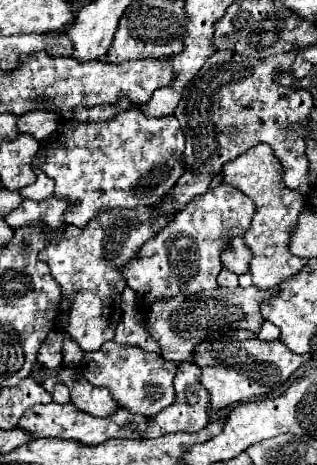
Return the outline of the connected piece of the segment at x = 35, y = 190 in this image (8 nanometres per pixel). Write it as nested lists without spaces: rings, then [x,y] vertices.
[[[34,161],[32,165],[34,165],[34,171],[36,171],[38,179],[36,179],[36,183],[28,185],[26,189],[20,189],[20,195],[22,195],[24,199],[44,201],[44,199],[52,197],[52,193],[54,193],[54,181],[52,181],[52,179],[48,179],[48,177],[46,177],[38,167],[36,167],[36,161]]]

